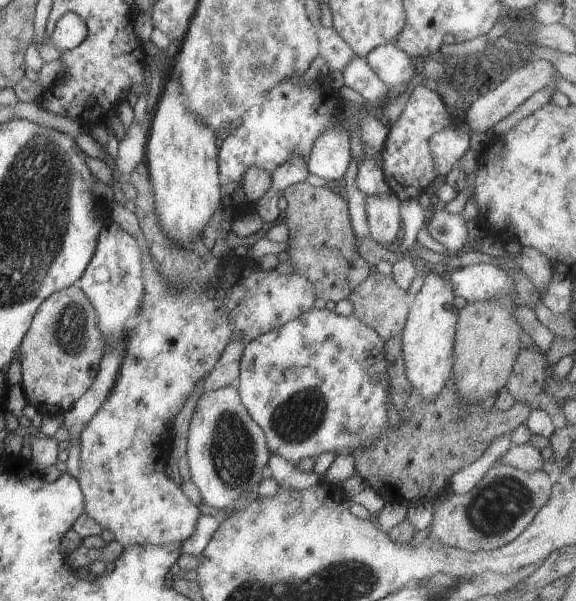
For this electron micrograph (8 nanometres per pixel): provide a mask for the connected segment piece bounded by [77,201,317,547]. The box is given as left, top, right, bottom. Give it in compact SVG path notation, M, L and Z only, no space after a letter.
M115 201L108 203L107 207L110 220L142 244L145 292L137 312L140 324L122 340L123 362L116 385L81 433L80 476L77 482L82 490L85 513L103 530L110 530L122 546L181 546L195 532L201 512L165 472L166 452L170 446L166 436L172 436L170 430L175 428L173 421L194 392L196 383L210 373L228 342L234 338L241 338L245 344L252 342L262 334L296 320L300 314L314 307L317 298L308 278L298 274L278 274L275 269L258 270L254 260L248 256L238 258L234 264L219 265L216 276L204 292L194 288L170 288L152 264L135 212Z

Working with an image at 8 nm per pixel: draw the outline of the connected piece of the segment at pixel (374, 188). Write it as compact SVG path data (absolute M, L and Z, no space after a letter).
M368 146L364 147L364 160L358 166L358 174L356 176L356 186L366 196L384 196L390 194L390 188L384 177L381 166L374 162L374 152Z

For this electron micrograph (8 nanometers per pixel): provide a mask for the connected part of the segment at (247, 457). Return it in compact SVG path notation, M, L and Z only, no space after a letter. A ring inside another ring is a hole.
M226 386L204 392L185 431L190 481L200 490L204 505L226 511L242 497L256 493L257 486L263 480L263 468L272 455L264 432L250 418L236 387Z

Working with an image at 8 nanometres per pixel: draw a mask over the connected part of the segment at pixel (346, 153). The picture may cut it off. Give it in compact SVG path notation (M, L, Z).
M332 126L313 143L307 168L309 174L314 174L327 183L342 179L348 172L350 160L352 154L348 132L340 126Z

